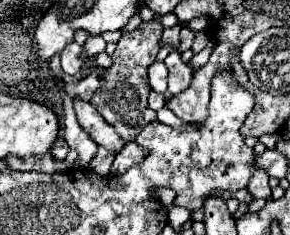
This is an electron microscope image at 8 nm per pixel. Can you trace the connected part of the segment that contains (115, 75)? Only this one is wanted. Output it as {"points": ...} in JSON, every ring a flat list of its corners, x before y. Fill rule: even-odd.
{"points":[[156,19,142,23,132,33,122,35,112,55,114,63,110,67,110,75,106,75,106,83,102,85,102,91,98,91,98,95,92,97,92,103,96,105,96,109,102,113,106,123,110,123,116,129,122,141,134,141,136,135,142,131,142,127,146,127,150,121,156,119,156,111,152,111,146,103,148,101,146,69,158,53,160,35,162,35,162,25]]}

